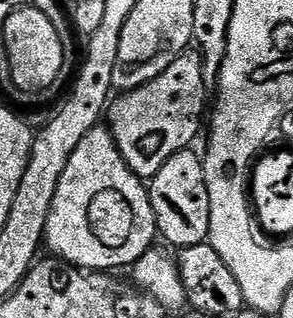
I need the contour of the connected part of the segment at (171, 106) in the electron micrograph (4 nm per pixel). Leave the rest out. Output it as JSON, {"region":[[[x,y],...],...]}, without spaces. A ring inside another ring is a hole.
{"region":[[[187,50],[164,70],[164,74],[125,93],[121,97],[123,100],[115,99],[108,108],[108,127],[128,167],[138,176],[149,178],[158,173],[172,154],[187,151],[198,131],[204,128],[204,117],[208,112],[206,92],[208,85],[202,73],[202,57],[197,51]]]}

